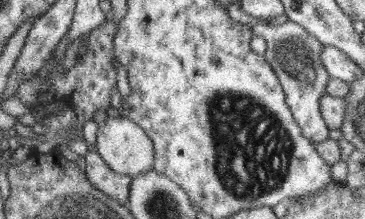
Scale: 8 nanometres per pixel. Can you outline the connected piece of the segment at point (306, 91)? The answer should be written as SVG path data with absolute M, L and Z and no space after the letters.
M289 20L283 25L267 24L266 21L259 24L252 27L250 31L252 31L252 35L265 39L268 49L266 49L264 57L280 80L286 103L304 138L307 138L314 145L330 138L330 129L320 115L319 102L327 93L327 81L331 78L328 71L324 71L324 65L320 61L323 43L307 33L304 27Z

